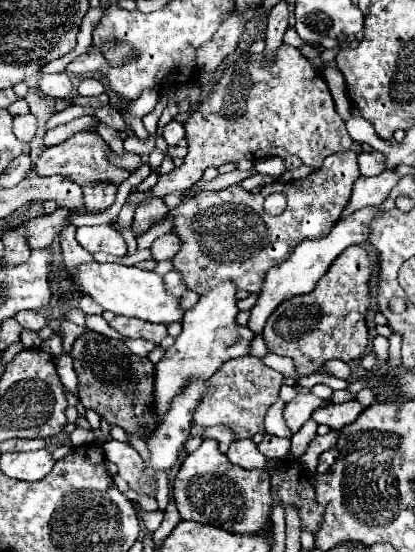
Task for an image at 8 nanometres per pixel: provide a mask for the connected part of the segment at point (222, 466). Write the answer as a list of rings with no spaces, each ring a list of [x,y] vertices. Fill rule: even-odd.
[[[214,439],[202,441],[202,445],[184,459],[174,479],[174,499],[182,519],[214,525],[228,533],[264,533],[272,525],[270,475],[264,469],[238,469],[220,453]]]

